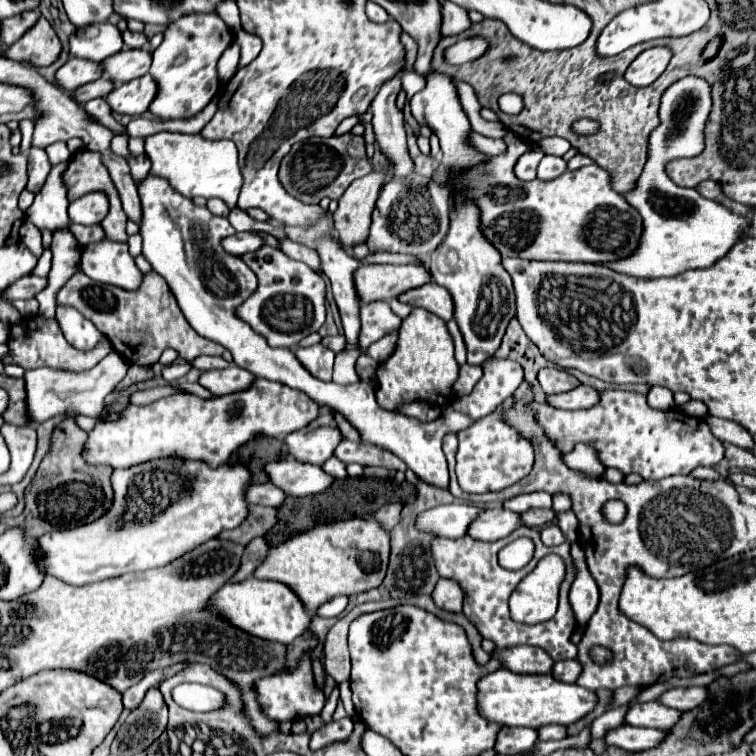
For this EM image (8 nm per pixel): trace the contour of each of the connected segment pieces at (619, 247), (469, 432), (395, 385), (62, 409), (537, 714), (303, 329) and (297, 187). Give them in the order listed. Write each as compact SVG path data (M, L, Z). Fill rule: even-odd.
M512 131L506 133L504 141L508 143L508 151L492 157L492 163L488 163L492 175L488 175L488 179L484 179L484 183L480 183L476 189L476 203L480 203L484 235L488 235L492 245L496 245L504 257L520 257L528 261L610 263L630 257L638 249L642 237L642 217L632 205L626 203L624 195L612 189L612 177L608 171L598 165L588 165L576 171L566 171L552 181L520 181L512 169L516 159L528 149L528 143L524 143Z
M512 397L502 403L492 415L472 423L468 429L458 433L458 453L456 453L456 475L462 491L466 493L488 493L500 491L514 485L528 475L528 463L532 463L532 445L512 427L508 427L500 417L506 405L512 405Z
M414 307L402 321L394 355L378 367L376 399L380 407L390 411L396 411L400 403L412 401L428 401L432 405L446 407L454 401L452 383L458 379L458 369L460 367L454 359L454 343L446 321L422 307Z
M112 351L98 365L86 371L64 371L64 369L52 369L52 367L26 371L24 379L26 379L28 413L30 413L32 425L38 425L50 417L68 415L68 413L82 413L98 419L104 411L104 397L112 393L114 387L126 377L126 369L128 369L128 361L120 353Z
M508 669L494 671L486 675L478 683L478 707L486 719L500 721L508 727L532 727L538 729L542 725L572 725L586 717L598 703L596 691L590 691L580 685L570 685L554 679L552 675L518 675ZM522 721L530 721L530 725L522 725Z
M264 245L260 251L242 255L244 263L256 273L258 277L258 289L252 293L242 305L240 305L240 319L244 319L256 333L264 335L272 347L296 347L306 335L318 331L326 321L326 299L324 299L324 279L316 271L312 271L308 265L294 261L286 257L282 251L272 249L270 245Z
M344 133L344 135L338 135L338 137L336 135L328 137L328 139L310 137L306 141L294 143L290 153L284 155L284 159L280 163L278 179L280 179L282 187L292 197L300 199L302 203L314 205L322 197L338 199L354 179L366 175L368 171L372 171L372 165L366 159L364 137Z

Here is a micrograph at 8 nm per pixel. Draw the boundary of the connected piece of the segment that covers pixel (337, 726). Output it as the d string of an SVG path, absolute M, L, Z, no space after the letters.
M344 717L340 721L330 721L326 724L326 727L322 727L320 731L316 731L312 735L312 741L310 741L310 749L316 751L316 749L322 749L324 745L328 743L334 743L334 741L342 741L346 739L354 729L354 723L350 717Z

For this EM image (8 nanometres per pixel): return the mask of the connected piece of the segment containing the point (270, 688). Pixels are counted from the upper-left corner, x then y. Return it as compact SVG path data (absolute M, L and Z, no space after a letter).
M310 653L302 659L302 663L296 669L290 669L288 673L280 673L274 677L260 679L256 683L256 691L258 691L258 701L264 707L264 713L270 719L276 719L278 723L318 715L324 707L324 695L314 689L314 673L312 673L312 665L310 665Z

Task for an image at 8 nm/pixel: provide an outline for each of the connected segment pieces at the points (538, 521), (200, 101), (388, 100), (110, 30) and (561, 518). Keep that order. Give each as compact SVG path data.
M530 509L524 513L524 525L528 527L540 527L546 523L552 523L556 519L554 509Z
M190 13L190 15L182 15L178 21L172 21L164 31L164 41L152 53L154 61L150 67L150 75L158 83L158 95L152 101L150 111L160 119L168 119L168 117L170 119L184 119L184 117L192 117L198 111L202 111L218 91L216 63L218 63L220 55L224 53L224 49L232 45L232 41L234 41L234 33L220 19L218 13Z
M402 67L392 79L388 79L378 95L374 97L370 111L374 115L372 127L376 133L376 141L384 155L392 155L396 159L396 171L392 175L410 175L414 173L414 163L406 149L406 131L404 131L404 117L396 109L396 97L400 93L400 79L406 73Z
M100 23L96 27L98 27L96 37L82 37L78 33L72 37L70 55L80 55L80 57L88 55L84 59L96 59L100 63L124 49L122 33L118 31L118 27L114 27L112 23Z
M572 511L558 513L558 527L562 529L568 543L578 541L578 519L576 519L576 515L572 515Z

